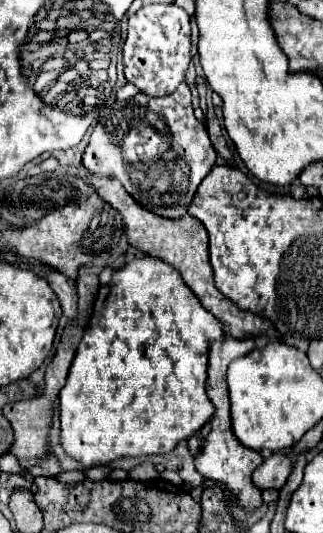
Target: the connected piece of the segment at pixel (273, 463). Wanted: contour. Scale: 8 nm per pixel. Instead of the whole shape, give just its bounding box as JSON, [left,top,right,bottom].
[253,453,291,489]

